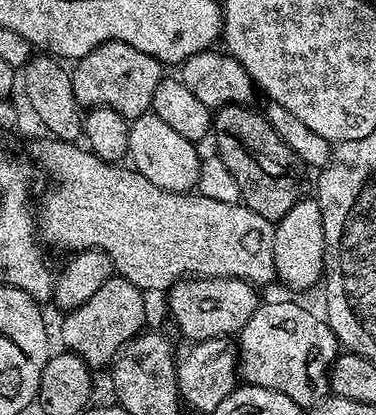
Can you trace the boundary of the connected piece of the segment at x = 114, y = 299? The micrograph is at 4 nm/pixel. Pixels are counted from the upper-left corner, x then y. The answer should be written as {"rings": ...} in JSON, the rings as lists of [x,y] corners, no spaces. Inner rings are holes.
{"rings":[[[114,276],[79,308],[68,311],[61,322],[61,342],[66,351],[78,354],[90,368],[108,367],[121,347],[126,346],[132,338],[146,329],[145,326],[146,295],[127,279]]]}

